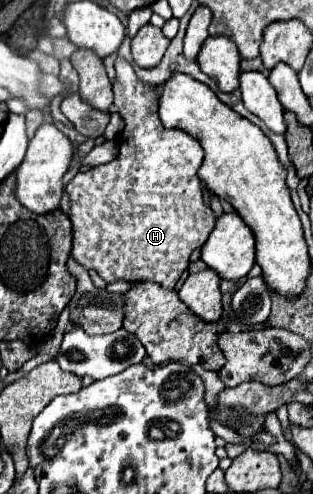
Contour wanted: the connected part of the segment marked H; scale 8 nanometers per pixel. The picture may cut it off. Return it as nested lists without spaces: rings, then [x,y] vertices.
[[[117,57],[117,81],[113,83],[113,105],[125,121],[119,137],[119,153],[113,161],[77,173],[67,193],[71,199],[69,219],[73,223],[73,249],[71,255],[85,269],[95,269],[107,283],[113,281],[153,281],[165,289],[173,289],[181,273],[189,265],[189,257],[199,249],[215,227],[215,213],[205,205],[197,169],[203,161],[203,149],[197,139],[181,129],[165,129],[157,115],[157,91],[151,85],[137,81],[131,65]]]

